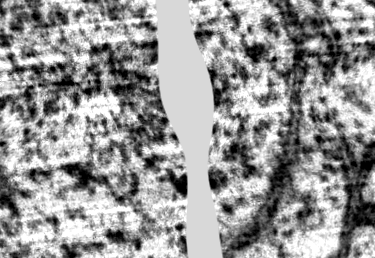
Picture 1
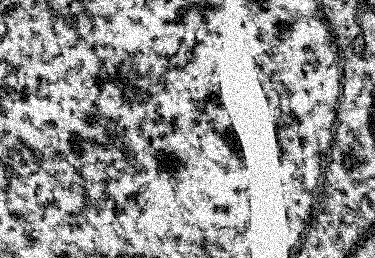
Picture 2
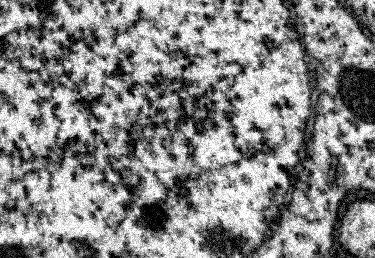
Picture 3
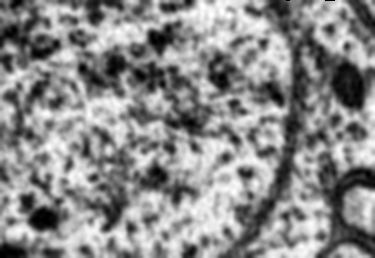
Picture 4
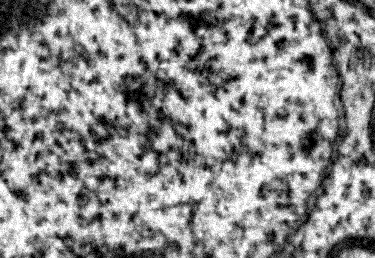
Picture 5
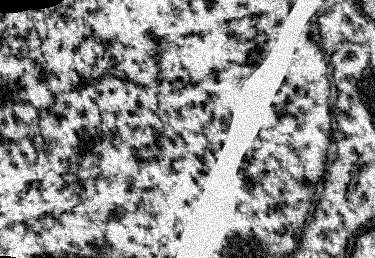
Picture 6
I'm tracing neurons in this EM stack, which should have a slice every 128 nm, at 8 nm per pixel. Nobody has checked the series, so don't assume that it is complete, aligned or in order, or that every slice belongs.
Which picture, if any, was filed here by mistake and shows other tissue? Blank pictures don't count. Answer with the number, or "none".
none

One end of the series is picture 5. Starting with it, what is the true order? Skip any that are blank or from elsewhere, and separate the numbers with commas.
5, 2, 6, 3, 4, 1

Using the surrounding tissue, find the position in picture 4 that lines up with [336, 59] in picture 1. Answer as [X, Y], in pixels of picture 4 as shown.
[325, 59]

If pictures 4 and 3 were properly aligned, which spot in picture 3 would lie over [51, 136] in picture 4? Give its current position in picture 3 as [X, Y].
[50, 135]

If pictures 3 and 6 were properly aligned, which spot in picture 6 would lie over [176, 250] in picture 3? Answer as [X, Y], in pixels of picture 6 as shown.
[172, 243]

